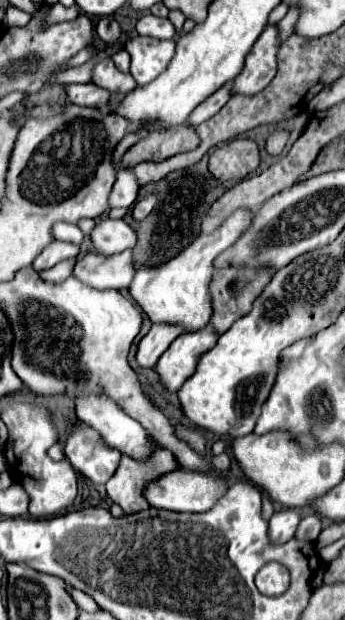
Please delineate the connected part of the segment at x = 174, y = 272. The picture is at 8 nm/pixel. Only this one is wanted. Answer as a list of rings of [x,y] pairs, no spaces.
[[[237,210],[231,214],[213,234],[201,234],[193,240],[179,256],[161,264],[157,268],[139,268],[135,272],[135,280],[129,288],[131,298],[141,306],[141,310],[149,316],[151,324],[173,324],[183,328],[185,332],[201,330],[209,324],[211,318],[211,298],[209,298],[209,282],[213,276],[213,260],[249,228],[253,218],[253,210]]]

